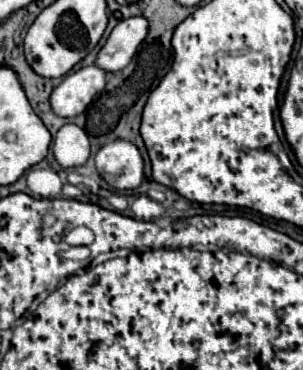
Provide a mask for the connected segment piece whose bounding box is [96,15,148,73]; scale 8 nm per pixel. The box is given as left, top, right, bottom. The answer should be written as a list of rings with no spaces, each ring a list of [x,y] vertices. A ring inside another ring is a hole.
[[[144,15],[120,21],[112,29],[106,45],[100,49],[96,65],[110,73],[124,69],[136,55],[138,47],[144,43],[146,35],[148,35],[148,19],[144,19]]]

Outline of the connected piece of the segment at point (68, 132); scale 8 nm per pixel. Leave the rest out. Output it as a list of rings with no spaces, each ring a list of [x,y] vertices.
[[[68,123],[56,133],[52,151],[62,167],[80,167],[90,157],[90,141],[80,127]]]

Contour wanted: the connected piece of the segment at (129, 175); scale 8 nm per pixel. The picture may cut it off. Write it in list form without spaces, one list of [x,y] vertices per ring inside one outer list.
[[[124,139],[106,143],[96,153],[98,173],[108,185],[120,191],[136,189],[142,183],[142,177],[144,177],[142,167],[144,163],[142,163],[138,147]]]

